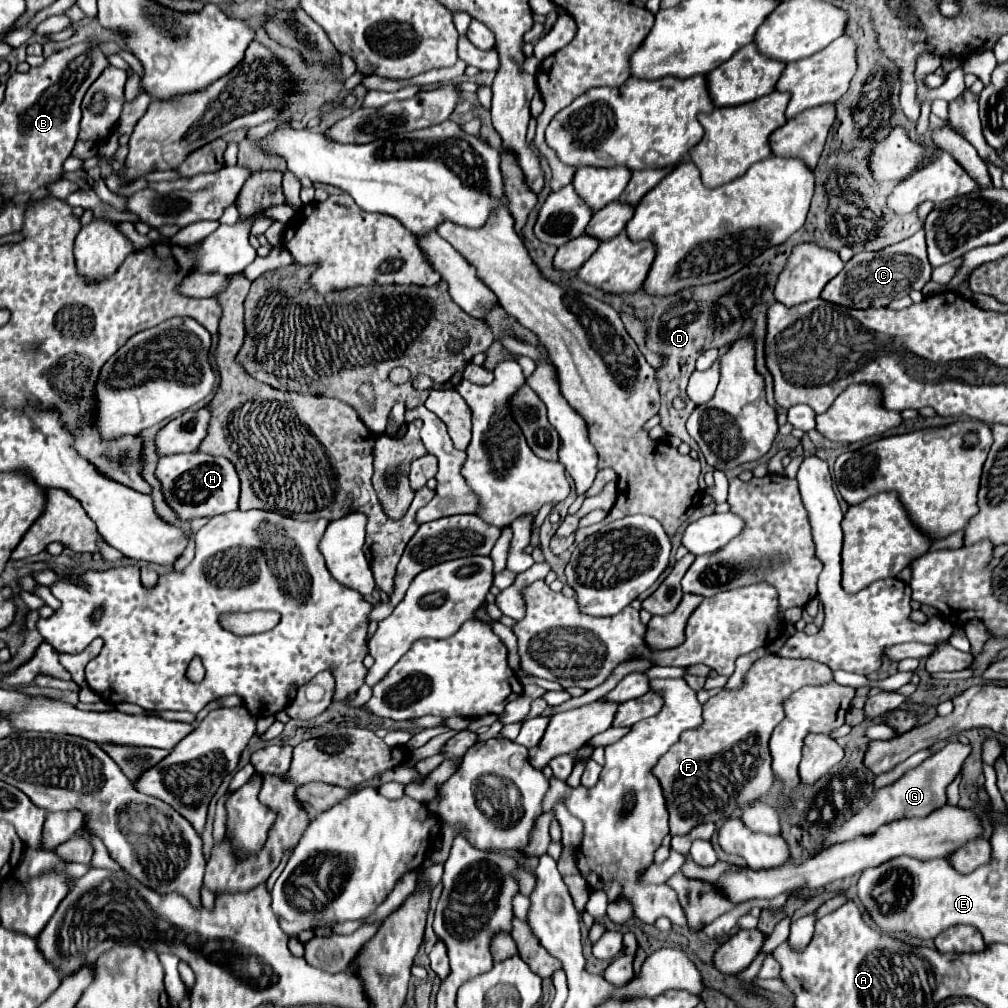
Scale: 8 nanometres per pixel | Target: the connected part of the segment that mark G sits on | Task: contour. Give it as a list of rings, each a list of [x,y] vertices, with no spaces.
[[[949,741],[941,751],[937,751],[933,757],[925,759],[919,767],[907,771],[899,781],[879,789],[867,807],[857,811],[849,821],[835,827],[835,831],[825,837],[825,847],[849,841],[857,835],[869,835],[883,823],[889,823],[889,821],[895,821],[901,817],[927,817],[935,809],[943,807],[947,801],[945,789],[953,781],[953,777],[959,773],[961,765],[969,757],[969,753],[971,753],[971,745],[963,745],[959,741]]]

